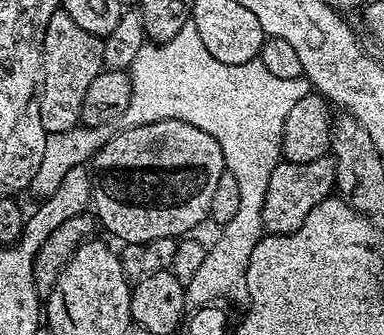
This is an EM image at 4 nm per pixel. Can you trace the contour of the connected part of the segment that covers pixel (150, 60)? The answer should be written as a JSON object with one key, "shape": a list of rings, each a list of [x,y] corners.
{"shape":[[[191,21],[182,25],[182,29],[178,29],[178,37],[174,37],[170,45],[145,45],[140,48],[130,68],[130,74],[130,105],[118,120],[119,130],[134,129],[138,125],[150,125],[154,121],[167,119],[186,121],[194,125],[194,129],[202,129],[202,133],[210,133],[210,137],[218,141],[218,149],[222,149],[224,158],[224,170],[231,173],[234,181],[238,181],[238,209],[234,217],[230,217],[230,221],[223,224],[224,235],[218,236],[216,244],[207,248],[202,265],[195,270],[194,277],[186,285],[186,299],[193,308],[224,301],[220,299],[243,304],[248,299],[246,269],[250,253],[254,253],[254,245],[258,245],[258,241],[266,234],[262,221],[262,201],[266,199],[270,173],[274,173],[274,169],[282,161],[282,125],[286,125],[286,113],[290,113],[292,106],[302,97],[309,95],[310,84],[303,77],[274,77],[274,73],[267,71],[266,65],[262,65],[259,58],[246,61],[242,65],[226,65],[210,57],[210,49],[202,45],[202,37],[198,37],[198,29]]]}

